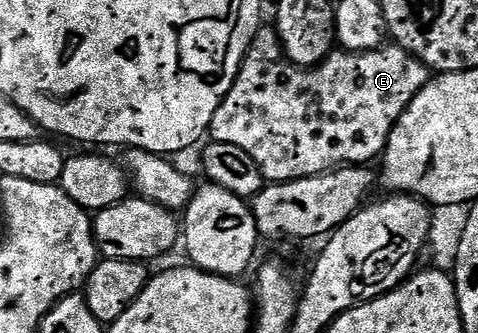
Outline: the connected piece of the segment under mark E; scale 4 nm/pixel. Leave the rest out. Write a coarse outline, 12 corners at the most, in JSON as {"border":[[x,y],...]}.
{"border":[[254,35],[210,123],[263,181],[385,152],[431,79],[393,42],[299,68]]}

